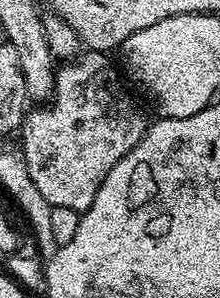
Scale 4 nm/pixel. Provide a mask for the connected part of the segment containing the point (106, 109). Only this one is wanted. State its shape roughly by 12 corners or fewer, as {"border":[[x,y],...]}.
{"border":[[109,55],[63,63],[20,125],[28,174],[80,214],[146,133]]}

